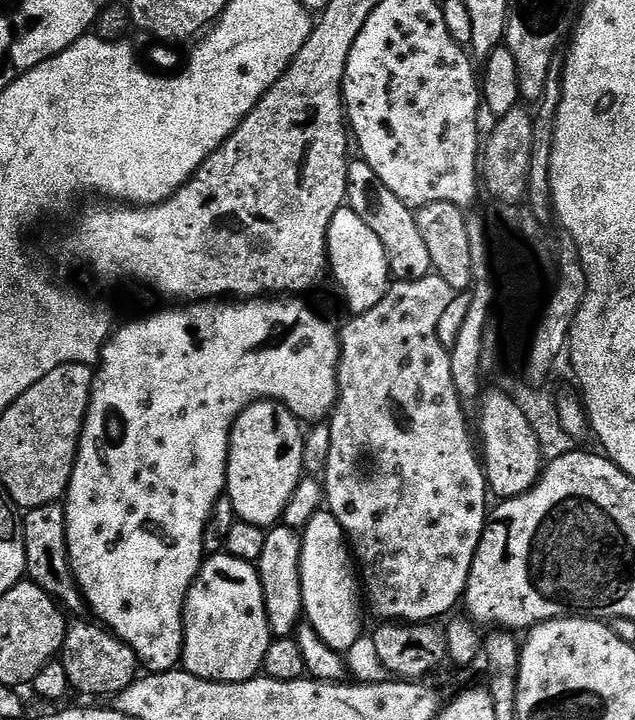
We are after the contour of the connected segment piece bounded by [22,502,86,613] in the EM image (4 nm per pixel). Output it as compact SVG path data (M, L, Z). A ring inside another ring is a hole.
M57 502L29 508L23 513L24 545L26 546L26 576L33 584L42 586L52 595L52 599L59 602L69 613L85 611L84 595L76 584L76 579L70 566L68 557L68 543L66 542L66 514L63 503Z

